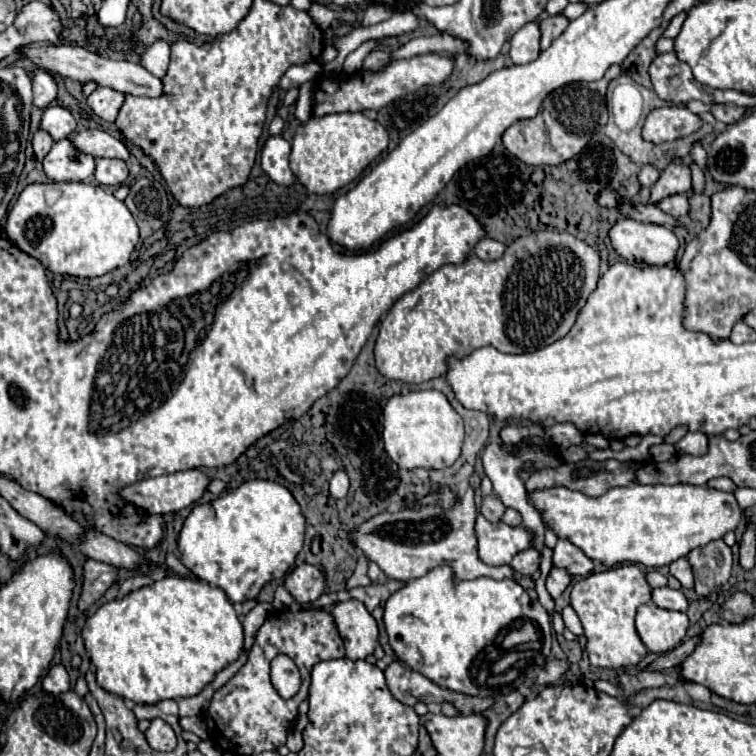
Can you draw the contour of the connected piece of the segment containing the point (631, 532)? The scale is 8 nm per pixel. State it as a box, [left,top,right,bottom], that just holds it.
[528,483,742,567]

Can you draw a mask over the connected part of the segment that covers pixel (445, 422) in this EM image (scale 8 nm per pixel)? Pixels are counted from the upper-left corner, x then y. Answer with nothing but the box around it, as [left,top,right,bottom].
[384,391,464,469]

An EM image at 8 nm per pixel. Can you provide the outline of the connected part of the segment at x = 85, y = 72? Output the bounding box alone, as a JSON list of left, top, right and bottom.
[18,41,162,97]

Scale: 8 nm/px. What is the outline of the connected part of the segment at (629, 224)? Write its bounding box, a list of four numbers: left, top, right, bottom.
[608,219,678,265]

